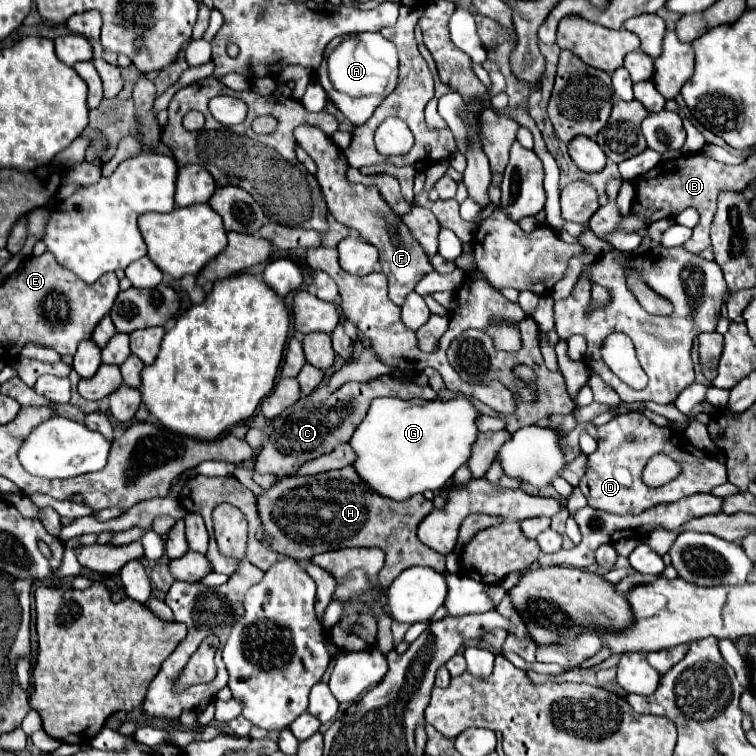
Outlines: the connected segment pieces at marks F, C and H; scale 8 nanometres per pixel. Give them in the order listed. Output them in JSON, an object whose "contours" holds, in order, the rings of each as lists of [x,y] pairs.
{"contours":[[[[304,125],[298,127],[294,133],[298,145],[314,159],[314,163],[318,165],[318,173],[316,179],[322,187],[324,199],[328,203],[328,211],[334,215],[336,221],[356,229],[368,243],[372,243],[378,253],[380,253],[380,269],[386,273],[388,277],[388,295],[396,305],[402,305],[406,295],[416,287],[416,283],[420,281],[420,277],[424,277],[426,273],[432,271],[432,265],[428,261],[428,257],[424,255],[422,247],[412,239],[412,235],[408,235],[406,227],[400,227],[400,223],[396,223],[396,213],[384,203],[384,199],[380,199],[380,193],[376,191],[376,187],[364,187],[364,185],[352,185],[344,179],[344,171],[348,167],[344,155],[340,155],[338,147],[330,141],[328,135],[324,135],[318,127],[312,125]]],[[[380,375],[366,383],[344,383],[338,391],[334,391],[328,399],[314,403],[310,407],[300,409],[298,413],[284,417],[276,423],[274,433],[270,435],[268,443],[256,455],[256,471],[258,473],[272,473],[278,477],[292,475],[300,465],[310,459],[322,457],[332,453],[340,443],[348,443],[356,427],[362,423],[372,399],[376,397],[398,397],[398,399],[436,399],[432,387],[420,387],[414,381],[400,383],[390,375]]],[[[352,467],[312,477],[284,477],[258,497],[258,507],[264,529],[274,539],[272,547],[296,561],[306,561],[316,553],[340,547],[362,545],[380,547],[386,553],[386,563],[378,577],[382,587],[388,587],[396,575],[414,565],[444,571],[444,555],[426,547],[416,535],[422,519],[434,509],[432,501],[424,495],[412,495],[412,499],[404,503],[380,499],[374,491],[364,487],[364,481],[360,481]]]]}

